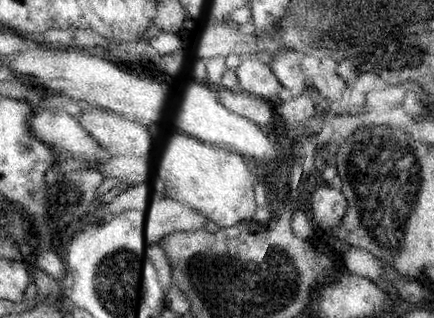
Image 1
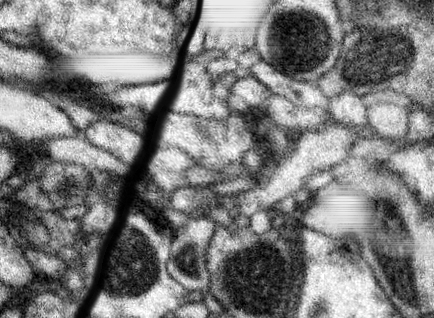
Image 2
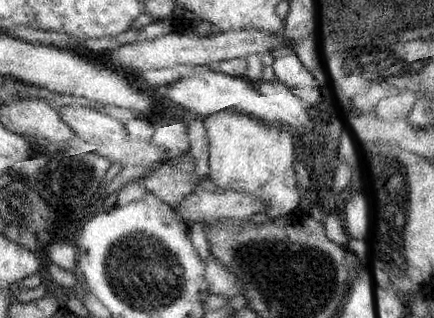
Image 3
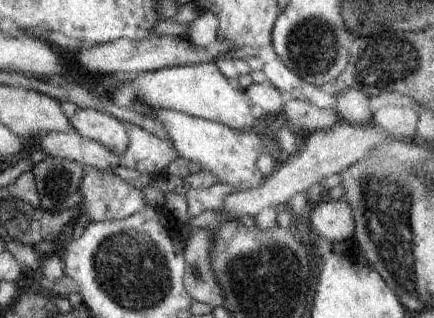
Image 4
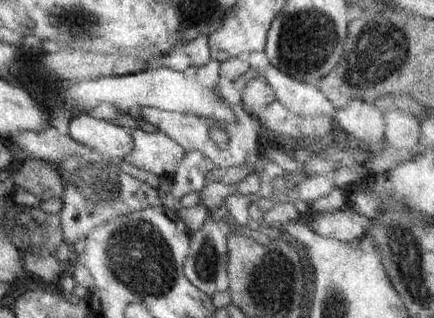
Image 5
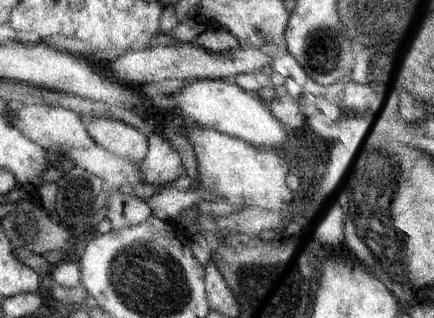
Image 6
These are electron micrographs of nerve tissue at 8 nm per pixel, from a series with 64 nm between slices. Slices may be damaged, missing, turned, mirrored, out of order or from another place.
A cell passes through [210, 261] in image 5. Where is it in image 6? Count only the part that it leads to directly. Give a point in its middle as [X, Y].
[218, 297]

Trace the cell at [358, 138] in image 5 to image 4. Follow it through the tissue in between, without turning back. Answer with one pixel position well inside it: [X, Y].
[353, 106]

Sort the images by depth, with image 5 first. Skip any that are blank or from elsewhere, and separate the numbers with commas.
5, 2, 4, 6, 3, 1

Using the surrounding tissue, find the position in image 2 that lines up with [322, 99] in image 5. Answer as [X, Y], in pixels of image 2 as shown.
[318, 96]

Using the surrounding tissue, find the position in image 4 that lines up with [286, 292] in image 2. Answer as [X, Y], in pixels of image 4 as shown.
[300, 296]

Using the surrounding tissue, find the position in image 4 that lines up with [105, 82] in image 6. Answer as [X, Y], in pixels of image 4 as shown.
[89, 70]

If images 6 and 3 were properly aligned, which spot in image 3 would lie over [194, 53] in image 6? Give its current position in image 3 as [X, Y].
[179, 44]

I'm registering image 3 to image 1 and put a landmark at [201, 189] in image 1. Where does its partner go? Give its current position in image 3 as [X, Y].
[243, 180]

